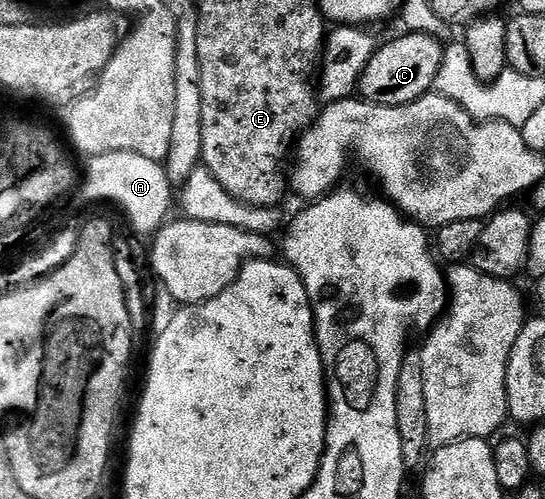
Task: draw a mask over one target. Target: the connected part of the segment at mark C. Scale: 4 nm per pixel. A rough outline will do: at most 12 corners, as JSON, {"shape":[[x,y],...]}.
{"shape":[[414,32],[383,43],[357,95],[404,106],[434,88],[444,44]]}

